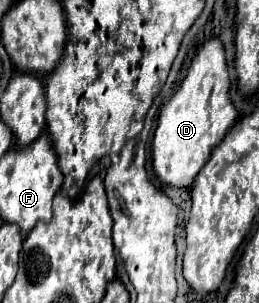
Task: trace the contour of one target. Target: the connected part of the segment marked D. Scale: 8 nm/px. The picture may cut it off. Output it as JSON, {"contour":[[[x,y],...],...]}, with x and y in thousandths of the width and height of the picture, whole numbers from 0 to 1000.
{"contour":[[[826,119],[757,165],[695,290],[618,363],[610,416],[587,455],[587,541],[602,581],[633,607],[726,620],[803,528],[811,495],[849,469],[849,455],[865,455],[911,389],[919,370],[888,330],[873,165],[857,132]]]}

